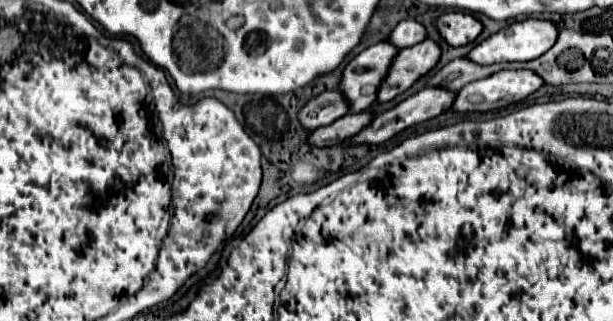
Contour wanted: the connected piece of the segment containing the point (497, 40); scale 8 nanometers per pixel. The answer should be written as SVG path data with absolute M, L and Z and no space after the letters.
M522 20L522 22L514 22L506 28L502 28L500 32L488 36L486 40L482 40L480 44L476 44L466 58L476 62L476 64L496 64L496 62L526 62L526 60L534 60L538 56L542 56L544 52L548 52L548 48L554 46L554 40L558 38L558 28L554 22L548 20Z

